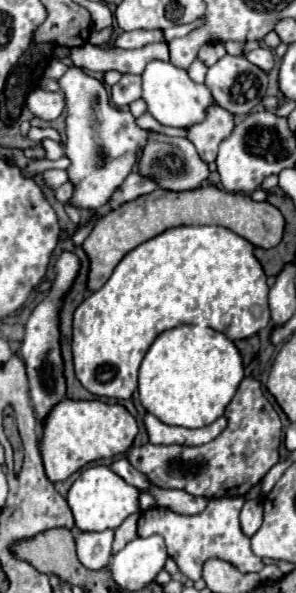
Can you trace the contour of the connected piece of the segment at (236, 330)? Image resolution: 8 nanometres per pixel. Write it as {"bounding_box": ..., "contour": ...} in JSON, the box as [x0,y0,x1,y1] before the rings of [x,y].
{"bounding_box":[72,226,270,400],"contour":[[[178,226],[178,228],[170,228],[158,236],[154,236],[152,240],[136,246],[134,250],[130,250],[120,264],[114,268],[112,276],[108,278],[108,282],[92,292],[74,312],[74,320],[72,320],[72,354],[74,354],[74,370],[76,370],[76,378],[82,382],[82,386],[86,390],[90,390],[96,396],[104,396],[104,398],[116,398],[116,400],[130,400],[134,390],[138,388],[138,370],[140,364],[148,352],[148,348],[152,346],[152,342],[156,340],[158,334],[162,334],[164,330],[176,328],[180,324],[198,324],[198,326],[208,326],[212,330],[218,330],[222,334],[226,334],[230,340],[240,340],[240,338],[250,338],[254,334],[258,334],[262,328],[266,328],[270,324],[270,308],[268,308],[268,284],[266,284],[266,274],[260,266],[260,262],[254,258],[254,246],[250,242],[246,242],[244,238],[240,238],[238,234],[234,234],[228,228],[222,226]]]}

